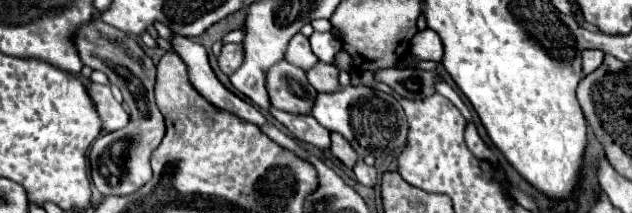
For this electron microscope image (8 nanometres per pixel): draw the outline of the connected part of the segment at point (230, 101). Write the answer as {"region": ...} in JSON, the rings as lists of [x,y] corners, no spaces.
{"region":[[[172,34],[170,38],[172,50],[182,58],[182,62],[188,68],[188,80],[192,80],[192,86],[196,88],[196,92],[200,92],[200,96],[204,96],[210,104],[214,104],[216,108],[228,110],[240,118],[244,118],[246,122],[252,124],[266,124],[268,120],[248,102],[244,102],[242,98],[238,98],[236,94],[232,94],[230,90],[226,90],[218,78],[214,76],[210,64],[208,64],[208,56],[204,46],[192,42],[190,38],[182,38]]]}

